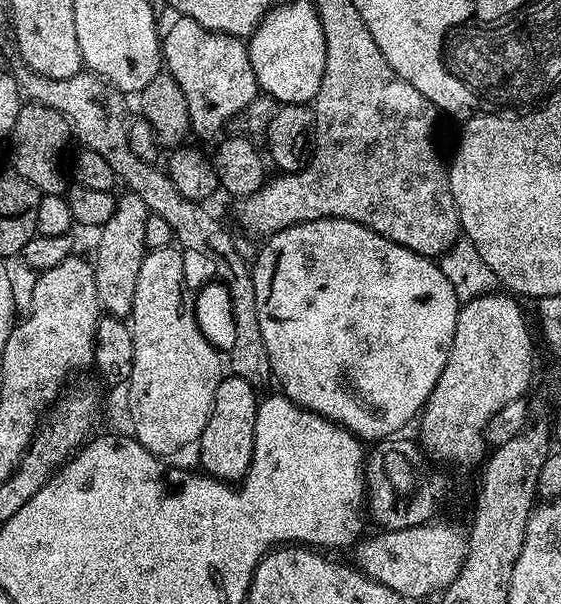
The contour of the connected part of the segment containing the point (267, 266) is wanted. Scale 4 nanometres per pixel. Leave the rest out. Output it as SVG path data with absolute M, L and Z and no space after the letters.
M326 217L297 223L293 227L285 227L270 234L264 241L267 242L260 247L255 261L253 257L251 274L253 291L257 291L257 320L261 323L261 339L265 339L265 351L269 351L271 376L277 385L279 381L280 387L283 388L280 389L282 396L329 419L335 425L344 425L350 433L367 443L378 443L406 430L403 428L422 414L423 406L427 404L433 387L437 387L437 379L441 379L441 371L445 371L445 363L449 359L457 327L457 315L461 308L461 302L453 291L453 283L445 279L445 275L432 258L409 251L409 247L401 247L388 237L377 235L377 231L361 227L361 223L353 223L349 219Z

